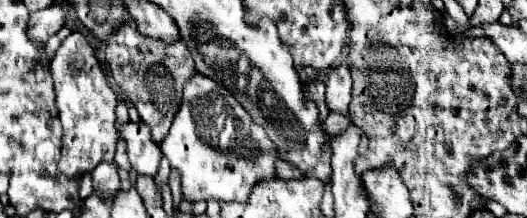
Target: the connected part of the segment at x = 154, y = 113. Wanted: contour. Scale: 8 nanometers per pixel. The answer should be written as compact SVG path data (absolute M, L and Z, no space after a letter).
M129 23L129 25L119 27L107 39L105 53L107 53L105 59L107 59L109 71L115 83L129 97L129 101L137 107L141 121L149 125L151 139L155 143L161 143L171 127L175 113L179 111L183 85L197 73L187 45L183 41L165 45L161 41L149 39L137 31L135 23Z

